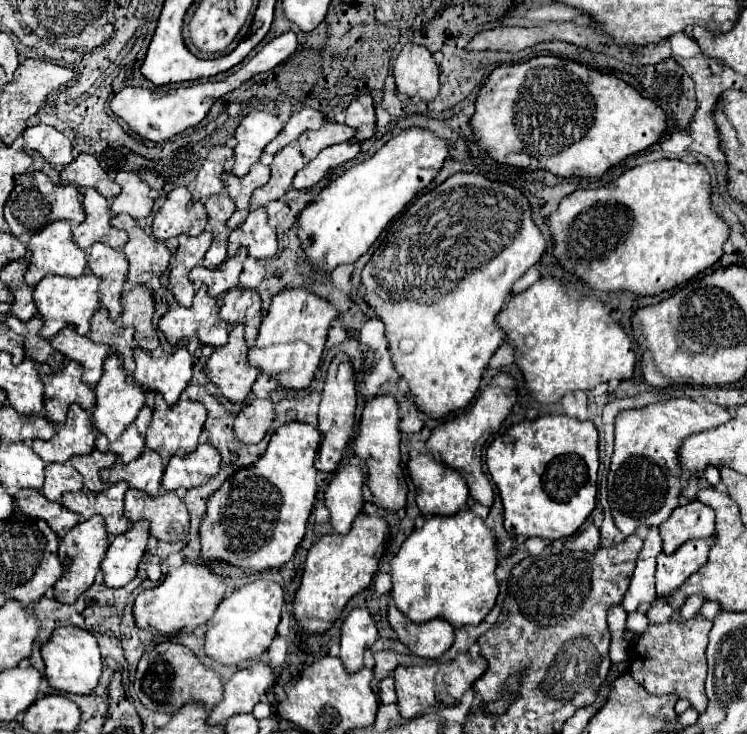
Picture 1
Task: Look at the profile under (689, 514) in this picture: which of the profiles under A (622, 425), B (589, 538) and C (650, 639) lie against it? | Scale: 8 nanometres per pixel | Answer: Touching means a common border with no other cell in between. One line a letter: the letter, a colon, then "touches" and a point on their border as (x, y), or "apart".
A: touches (668, 517)
B: apart
C: apart

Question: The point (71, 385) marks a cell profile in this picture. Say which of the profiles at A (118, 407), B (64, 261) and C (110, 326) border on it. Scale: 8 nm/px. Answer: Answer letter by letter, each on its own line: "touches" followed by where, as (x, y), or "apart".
A: touches (95, 398)
B: apart
C: apart

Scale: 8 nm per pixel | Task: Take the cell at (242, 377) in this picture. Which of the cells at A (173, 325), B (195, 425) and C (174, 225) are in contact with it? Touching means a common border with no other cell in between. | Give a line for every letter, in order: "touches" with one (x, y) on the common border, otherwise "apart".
A: touches (228, 338)
B: apart
C: apart

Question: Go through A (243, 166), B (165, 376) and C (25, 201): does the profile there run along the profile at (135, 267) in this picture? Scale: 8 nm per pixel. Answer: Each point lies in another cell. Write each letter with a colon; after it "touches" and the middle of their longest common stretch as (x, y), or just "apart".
A: apart
B: apart
C: apart

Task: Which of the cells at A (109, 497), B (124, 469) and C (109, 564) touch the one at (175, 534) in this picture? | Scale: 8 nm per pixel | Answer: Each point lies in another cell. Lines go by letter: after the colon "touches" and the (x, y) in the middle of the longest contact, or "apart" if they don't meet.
A: touches (123, 507)
B: touches (146, 491)
C: touches (147, 521)

